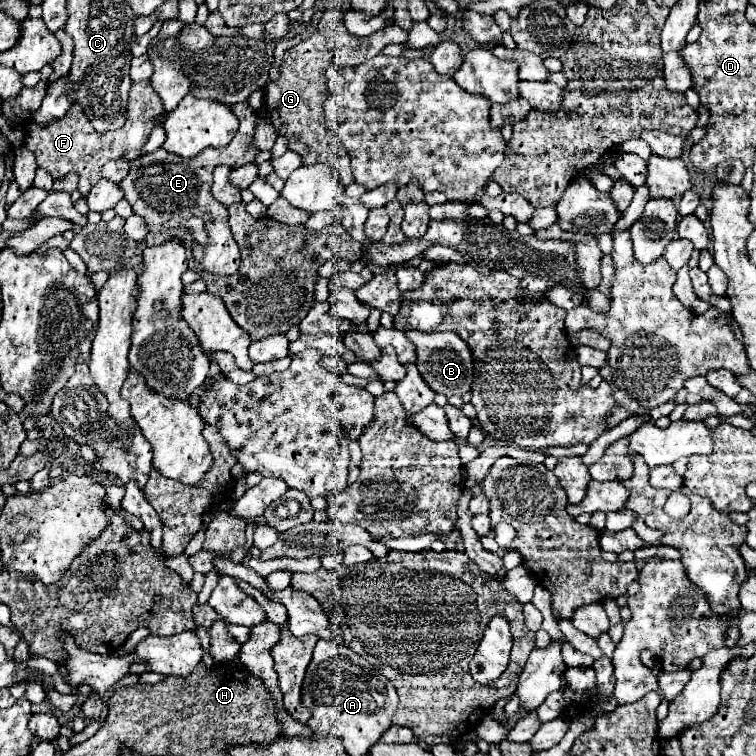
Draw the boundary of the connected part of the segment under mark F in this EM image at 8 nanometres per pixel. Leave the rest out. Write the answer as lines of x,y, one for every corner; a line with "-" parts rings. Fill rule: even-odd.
149,80
145,82
137,82
131,86
129,92
129,108
127,108
127,124
117,130
117,132
107,132
107,134
99,134
91,128
85,112
81,110
79,104
71,106
71,110
67,112
65,118
41,128
37,124
33,126
23,126
25,134
25,148
29,148
31,152
35,152
37,156
37,166
45,168
55,180
63,178
69,172
79,174
79,192
83,196
89,194
89,190
97,184
97,180
101,178
101,168
105,162
109,160
135,160
141,154
141,148
145,144
145,140
149,138
151,130
159,124
155,118
163,114
163,102
157,96
157,92
151,88

